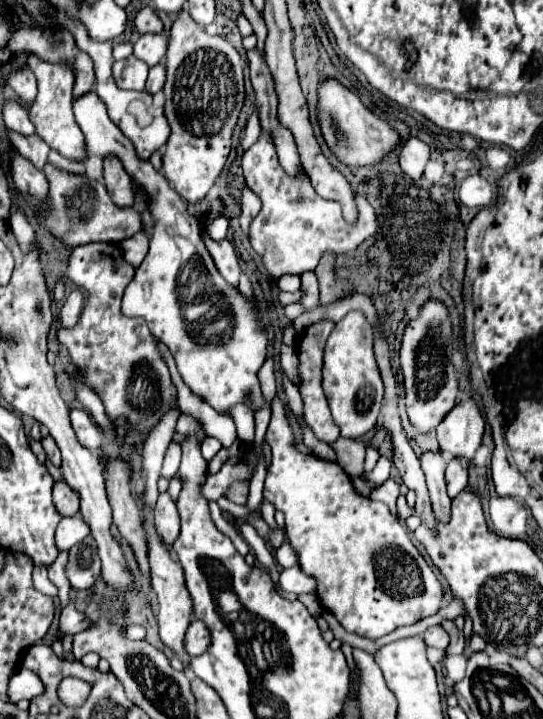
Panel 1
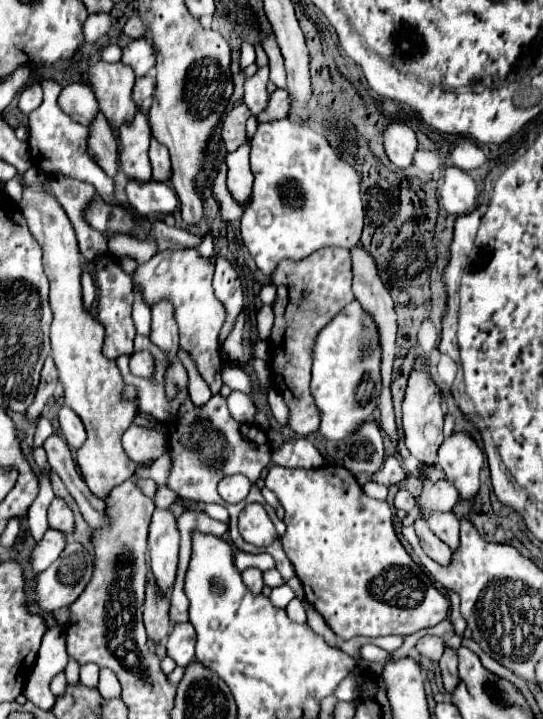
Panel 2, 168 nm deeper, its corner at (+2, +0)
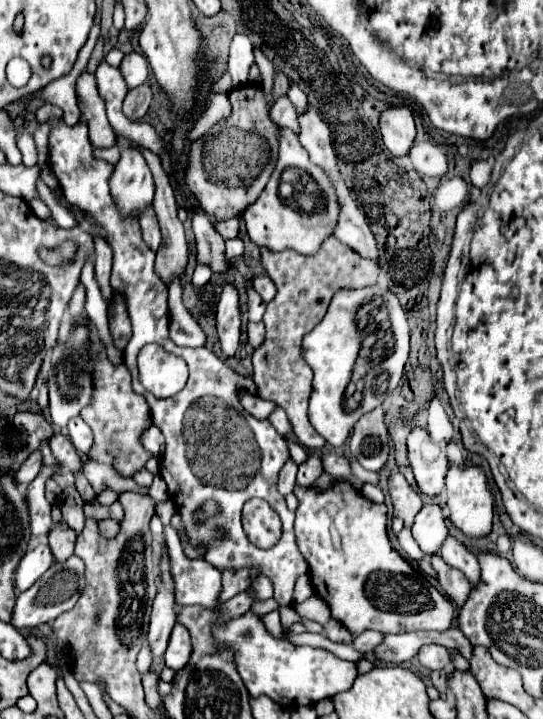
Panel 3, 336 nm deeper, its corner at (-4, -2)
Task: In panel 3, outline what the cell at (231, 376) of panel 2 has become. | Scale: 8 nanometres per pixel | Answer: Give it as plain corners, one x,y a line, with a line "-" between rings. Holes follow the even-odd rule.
222,283
220,301
216,307
216,329
220,337
220,347
224,357
234,357
240,345
240,295
234,283

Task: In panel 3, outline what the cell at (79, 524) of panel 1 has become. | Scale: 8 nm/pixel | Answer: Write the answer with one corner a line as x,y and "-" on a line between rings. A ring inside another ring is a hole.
40,543
36,549
28,551
18,567
16,573
16,587
20,591
26,591
36,583
38,577
44,575
44,571
54,563
54,553
50,551
48,543

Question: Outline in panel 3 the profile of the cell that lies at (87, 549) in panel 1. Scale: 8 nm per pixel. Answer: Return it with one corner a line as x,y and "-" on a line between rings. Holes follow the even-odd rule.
78,555
68,557
62,563
54,563
30,589
22,591
16,597
16,605
12,611
12,625
16,629
32,629
38,627
42,623
54,621
58,615
62,615
64,611
72,609
78,601
78,597
82,595
86,585
86,577
84,577
84,563

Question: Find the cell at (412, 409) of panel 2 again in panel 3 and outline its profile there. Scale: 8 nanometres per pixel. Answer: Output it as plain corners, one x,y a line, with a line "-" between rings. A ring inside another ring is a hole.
412,427
408,435
408,459
414,469
418,489
428,497
436,497
444,487
448,471
446,443
434,443
426,429

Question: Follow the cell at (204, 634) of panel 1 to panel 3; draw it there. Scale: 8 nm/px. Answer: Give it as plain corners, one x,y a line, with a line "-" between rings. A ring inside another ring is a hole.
176,623
174,629
172,629
172,635
170,635
170,643
168,643
168,649
164,653
164,659
166,659
166,667
174,669
174,671
180,671
182,667
186,667
186,663
190,661
190,655
192,655
192,641
190,641
190,633
184,625

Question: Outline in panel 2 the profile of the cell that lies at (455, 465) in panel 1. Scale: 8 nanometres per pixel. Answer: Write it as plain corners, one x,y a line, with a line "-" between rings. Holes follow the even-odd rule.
440,479
428,489
424,489
418,497
418,511
422,515
434,513
434,511
452,511
452,507
458,501
458,491
454,489
452,483
446,479

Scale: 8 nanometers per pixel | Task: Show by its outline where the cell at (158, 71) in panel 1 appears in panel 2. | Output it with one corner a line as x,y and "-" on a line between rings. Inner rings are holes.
140,77
140,79
136,79
134,89
132,89
132,101
136,103
136,107
140,107
142,101
144,101
146,97
150,97
152,93
154,93
154,79
150,79
150,77

